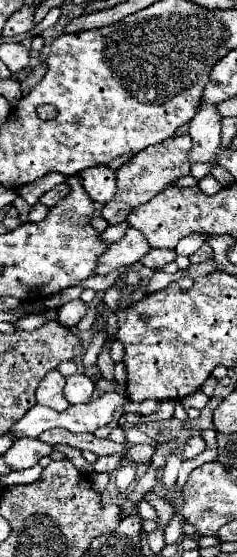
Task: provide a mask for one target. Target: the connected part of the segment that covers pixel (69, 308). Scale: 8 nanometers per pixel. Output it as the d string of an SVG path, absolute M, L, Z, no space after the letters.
M72 300L72 302L66 302L64 306L60 306L60 312L58 312L58 322L64 324L64 326L72 326L72 324L78 324L80 320L80 310L76 310L76 306L80 304L80 300Z

